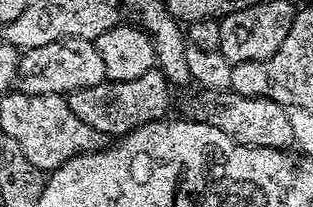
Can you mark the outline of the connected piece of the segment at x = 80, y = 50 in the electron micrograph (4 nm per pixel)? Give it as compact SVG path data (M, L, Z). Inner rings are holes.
M69 38L49 42L49 46L26 49L19 58L17 88L30 96L66 97L68 92L81 90L85 86L97 86L106 79L105 65L101 63L101 54L97 54L94 40Z

